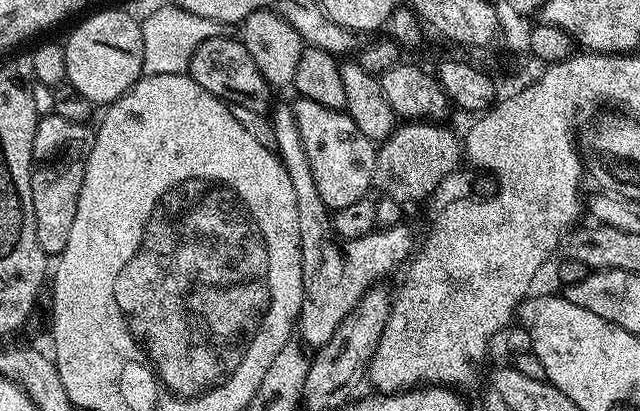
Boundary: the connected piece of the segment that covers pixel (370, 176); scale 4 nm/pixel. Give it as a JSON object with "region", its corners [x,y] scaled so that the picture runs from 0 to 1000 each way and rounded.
{"region":[[[464,236],[459,248],[467,319],[472,321],[472,350],[478,360],[478,380],[484,380],[484,409],[491,416],[491,448],[497,448],[497,477],[511,496],[514,513],[542,506],[553,487],[566,487],[584,453],[588,431],[589,348],[580,345],[566,321],[559,321],[559,302],[538,268],[503,263],[503,253],[491,253],[491,243]]]}

